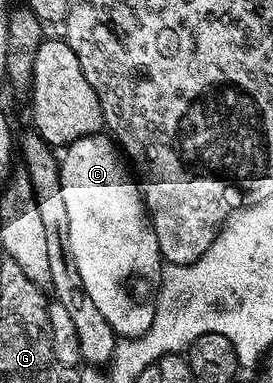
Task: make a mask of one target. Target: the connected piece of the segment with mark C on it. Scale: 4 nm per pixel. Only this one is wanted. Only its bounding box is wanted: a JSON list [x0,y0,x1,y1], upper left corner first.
[58,132,165,339]

